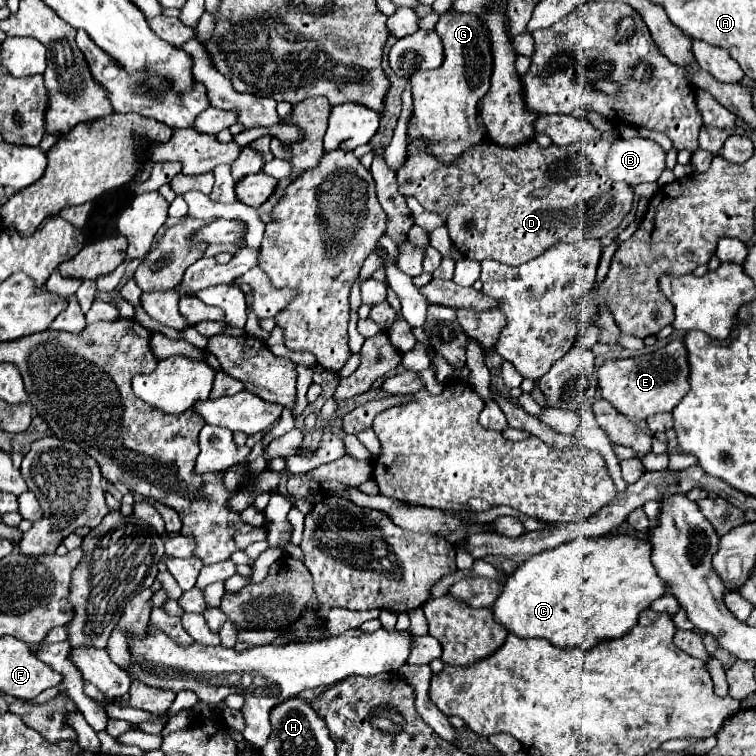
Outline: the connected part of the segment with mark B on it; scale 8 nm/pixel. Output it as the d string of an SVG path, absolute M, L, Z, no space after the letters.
M635 136L635 138L617 138L607 154L605 172L615 182L625 182L637 186L641 182L657 182L665 170L665 152L653 140Z

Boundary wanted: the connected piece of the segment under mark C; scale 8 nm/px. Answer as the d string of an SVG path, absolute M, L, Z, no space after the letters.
M629 534L577 538L553 550L543 550L507 578L501 596L493 604L495 620L519 638L545 638L559 648L589 650L601 640L621 638L637 624L639 614L667 592L651 562L651 552L653 544L649 540L637 540Z

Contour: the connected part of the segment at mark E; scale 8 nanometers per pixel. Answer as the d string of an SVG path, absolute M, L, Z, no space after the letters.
M673 340L665 348L651 352L649 356L637 358L615 358L605 360L597 368L599 391L603 399L611 402L617 412L625 414L629 420L647 420L659 412L671 412L679 400L689 392L687 384L689 364L683 340Z

